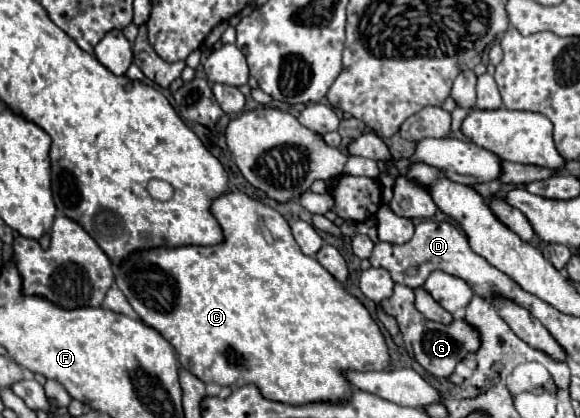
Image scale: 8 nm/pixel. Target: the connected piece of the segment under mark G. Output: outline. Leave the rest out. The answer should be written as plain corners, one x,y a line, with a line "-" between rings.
395,284
395,292
393,296
389,296
387,300
381,302
383,310
391,316
395,316
395,320
399,322
399,328
403,332
403,340
405,346
411,350
411,356
433,376
437,378
449,378
455,370
455,366
467,356
479,350
481,346
481,336
477,332
475,326
471,326
467,320
453,320
451,324
439,324
439,322
431,322
427,320
417,308
415,308
415,294
409,286
403,284

